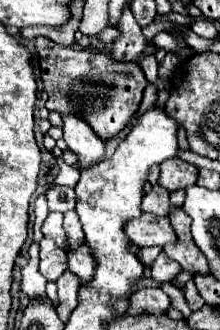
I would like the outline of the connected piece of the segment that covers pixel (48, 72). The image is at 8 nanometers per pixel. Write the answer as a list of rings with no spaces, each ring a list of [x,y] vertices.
[[[44,36],[36,38],[34,44],[44,90],[48,94],[46,108],[50,112],[82,116],[104,142],[128,126],[140,106],[142,92],[148,86],[144,72],[134,62],[116,62],[108,54],[64,48]]]

